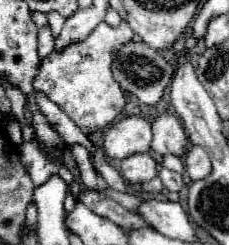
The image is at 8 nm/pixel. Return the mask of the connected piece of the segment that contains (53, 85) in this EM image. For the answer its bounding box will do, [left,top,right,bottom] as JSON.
[34,20,134,134]

